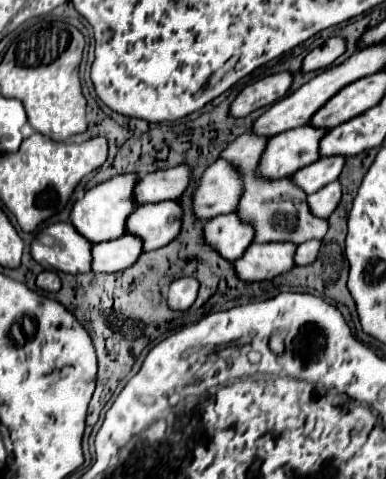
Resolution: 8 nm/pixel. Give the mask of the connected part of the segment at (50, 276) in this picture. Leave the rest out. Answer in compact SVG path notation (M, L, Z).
M43 271L37 277L37 287L47 289L47 291L59 291L61 289L61 279L55 271Z

